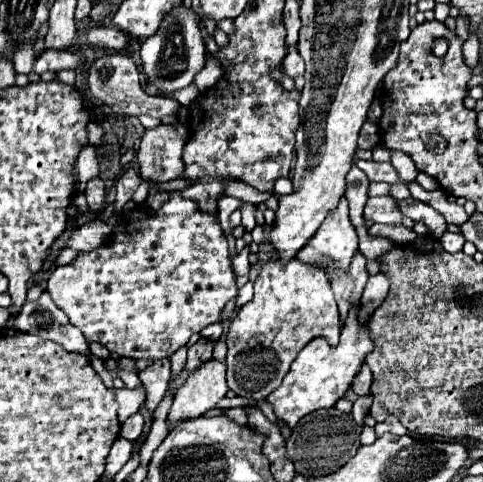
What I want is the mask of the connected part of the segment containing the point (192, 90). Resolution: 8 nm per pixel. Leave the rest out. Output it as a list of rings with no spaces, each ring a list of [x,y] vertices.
[[[194,83],[190,84],[190,86],[187,86],[186,88],[173,92],[172,94],[156,93],[158,96],[174,98],[175,100],[178,100],[182,106],[186,107],[188,107],[199,96],[199,94],[200,91]]]

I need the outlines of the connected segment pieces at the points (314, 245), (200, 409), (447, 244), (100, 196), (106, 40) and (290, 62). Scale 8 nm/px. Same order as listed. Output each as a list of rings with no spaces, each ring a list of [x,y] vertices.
[[[342,198],[338,208],[326,216],[318,232],[296,254],[296,258],[306,264],[336,260],[338,266],[346,270],[356,250],[358,250],[358,236],[348,218],[348,200]]]
[[[216,360],[206,362],[198,372],[192,372],[190,380],[174,394],[166,426],[206,414],[226,396],[226,392],[226,366]]]
[[[444,232],[440,238],[440,244],[446,252],[460,252],[462,244],[464,244],[464,236],[462,234],[452,234],[452,232]]]
[[[92,178],[86,184],[84,194],[86,194],[86,200],[88,200],[90,210],[100,212],[102,210],[102,204],[104,204],[104,182],[100,178]]]
[[[92,28],[88,32],[88,42],[100,48],[110,48],[110,50],[124,50],[130,44],[130,36],[124,34],[118,28]]]
[[[296,46],[288,48],[288,54],[286,54],[284,62],[282,62],[282,70],[284,70],[286,76],[290,76],[294,80],[296,92],[300,92],[302,86],[304,86],[304,76],[302,76],[304,74],[304,64],[302,64],[302,58],[298,56]]]

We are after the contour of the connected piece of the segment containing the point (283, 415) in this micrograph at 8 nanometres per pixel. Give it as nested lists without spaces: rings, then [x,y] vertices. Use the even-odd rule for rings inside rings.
[[[360,302],[352,304],[348,318],[344,320],[338,346],[330,346],[324,336],[318,336],[300,350],[298,358],[292,362],[290,372],[284,376],[284,384],[266,398],[274,406],[278,420],[294,428],[302,416],[318,408],[332,408],[352,386],[354,376],[360,372],[368,352],[374,350],[374,340],[370,338],[368,324],[360,322],[358,318],[360,312],[362,312],[362,304]]]

